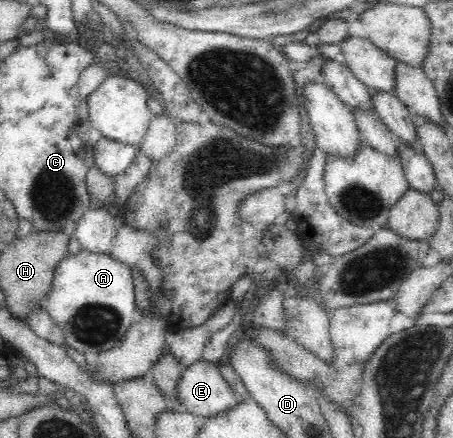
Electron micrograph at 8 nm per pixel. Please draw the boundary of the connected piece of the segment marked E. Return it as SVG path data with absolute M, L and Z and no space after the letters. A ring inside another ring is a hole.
M203 359L182 369L176 393L190 414L206 418L218 416L239 403L216 365Z

